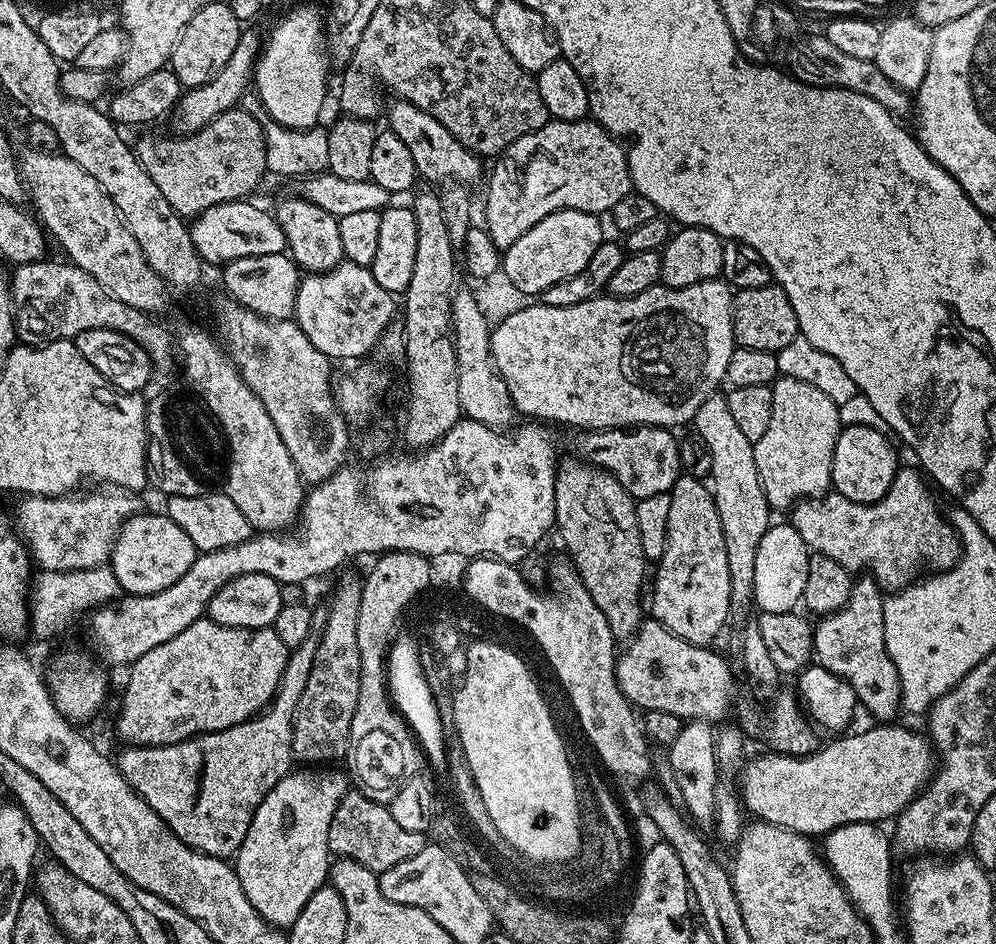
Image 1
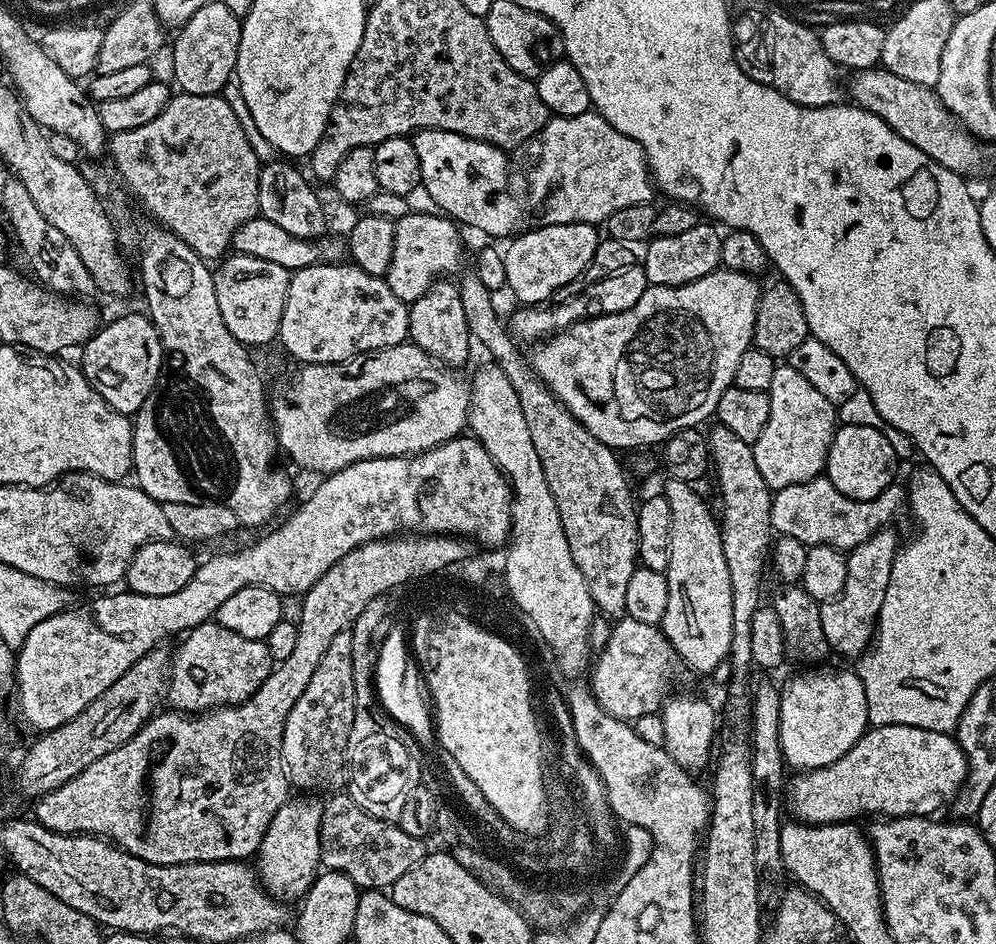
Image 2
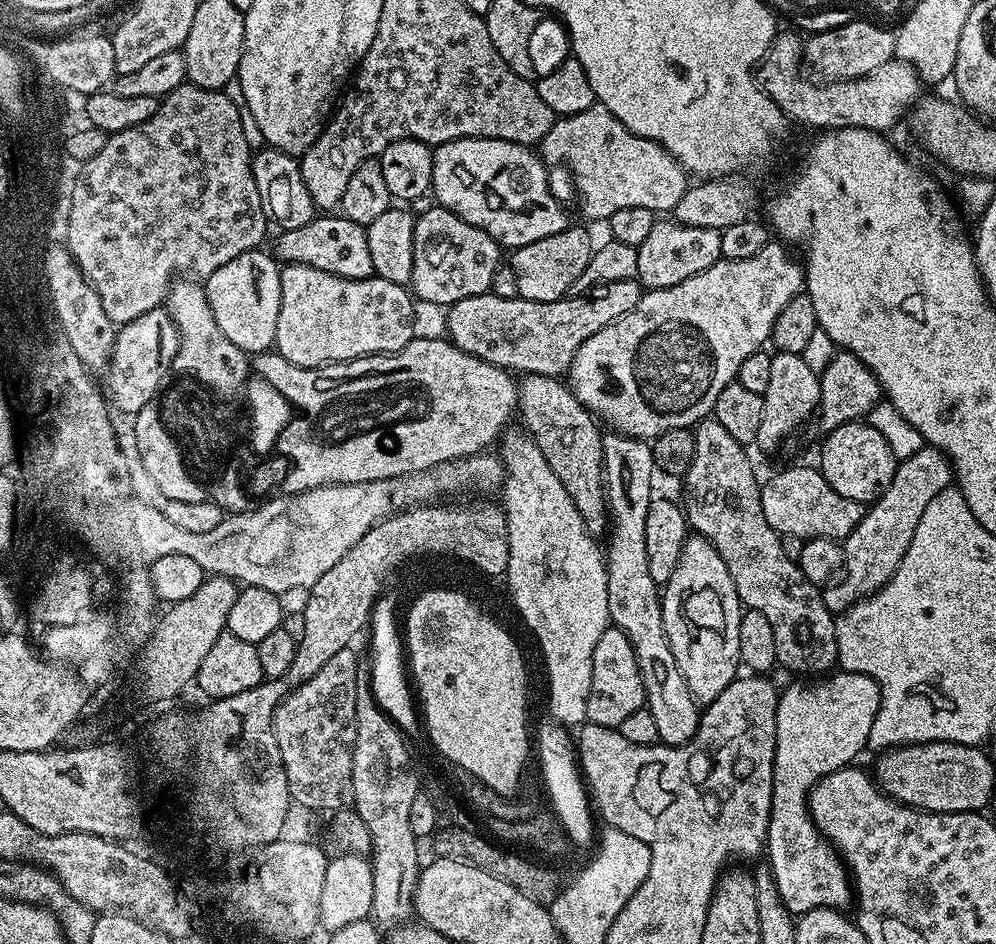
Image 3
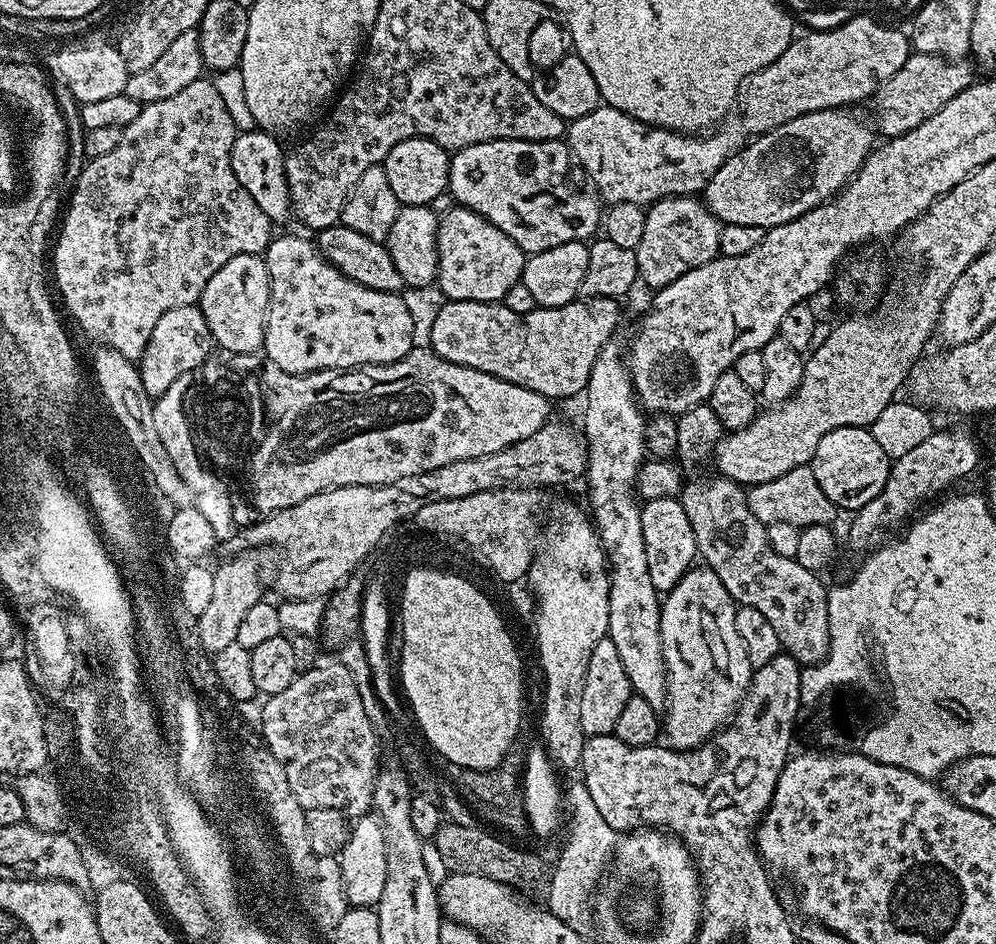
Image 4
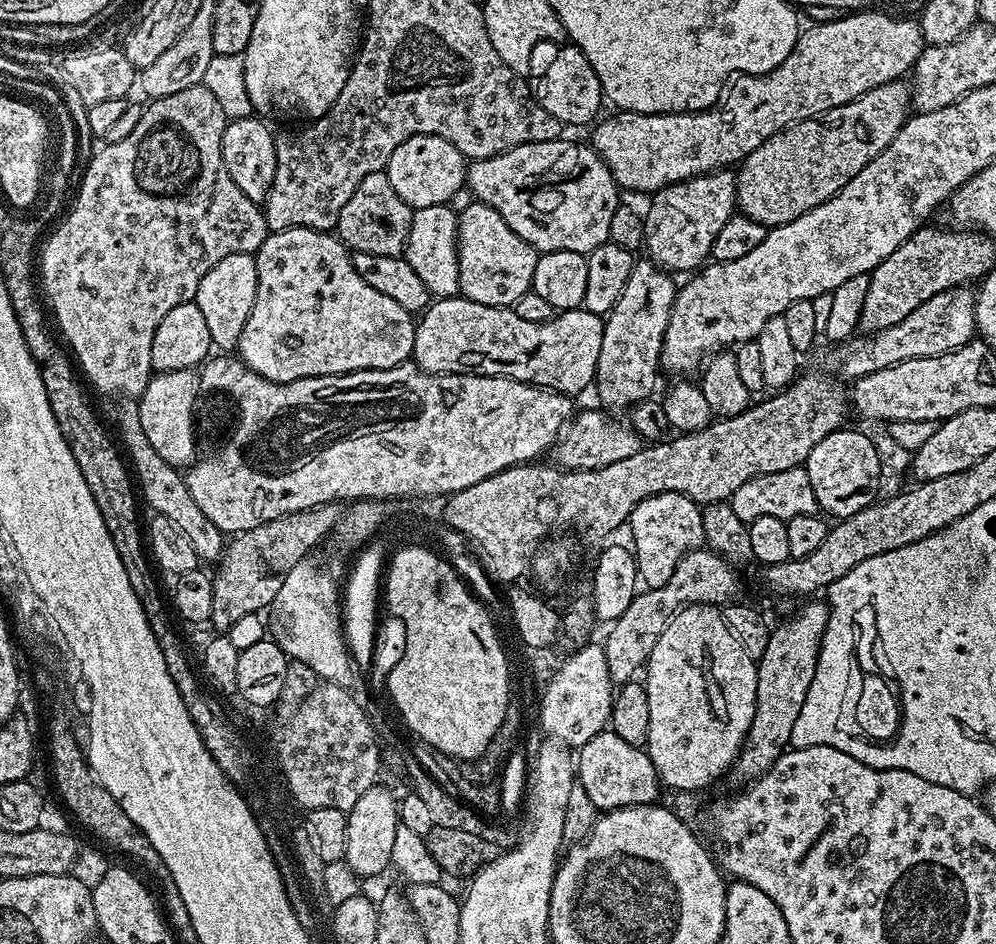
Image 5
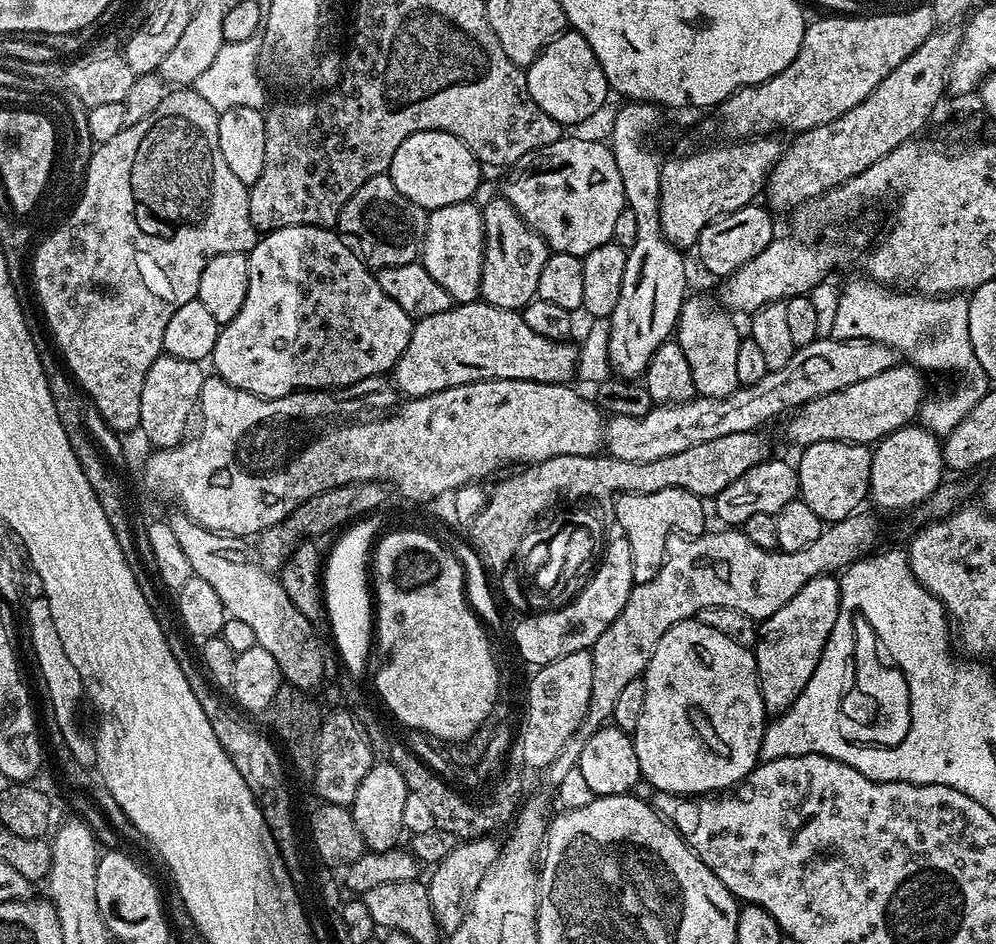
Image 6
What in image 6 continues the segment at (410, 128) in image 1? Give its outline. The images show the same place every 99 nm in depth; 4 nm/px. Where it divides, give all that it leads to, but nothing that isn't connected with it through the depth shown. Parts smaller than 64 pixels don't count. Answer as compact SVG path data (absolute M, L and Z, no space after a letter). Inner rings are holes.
M565 135L558 142L550 142L550 146L542 146L523 156L507 169L506 175L504 186L502 182L504 199L518 210L520 217L544 239L552 252L565 252L582 258L590 250L598 250L598 246L611 241L618 214L622 214L626 201L622 174L618 174L618 162L614 162L614 154L607 143Z

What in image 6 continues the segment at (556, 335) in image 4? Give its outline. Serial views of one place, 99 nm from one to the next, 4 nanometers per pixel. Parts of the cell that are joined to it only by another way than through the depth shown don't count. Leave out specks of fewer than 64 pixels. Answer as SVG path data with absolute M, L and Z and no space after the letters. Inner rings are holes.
M483 302L453 303L450 310L442 310L442 314L430 314L430 318L413 323L410 342L406 350L402 350L402 358L398 358L394 369L394 384L408 398L429 396L438 390L469 384L472 380L533 380L547 384L568 384L577 375L577 351L577 345L572 345L568 340L551 340L542 334L534 334L519 311Z

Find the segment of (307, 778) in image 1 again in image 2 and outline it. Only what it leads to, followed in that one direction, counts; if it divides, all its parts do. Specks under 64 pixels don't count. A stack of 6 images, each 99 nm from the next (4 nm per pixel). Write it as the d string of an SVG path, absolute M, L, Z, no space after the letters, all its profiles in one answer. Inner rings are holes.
M301 796L291 797L271 819L270 826L260 843L256 856L256 869L261 884L269 895L284 902L301 899L315 880L320 863L321 819L323 803L317 799Z

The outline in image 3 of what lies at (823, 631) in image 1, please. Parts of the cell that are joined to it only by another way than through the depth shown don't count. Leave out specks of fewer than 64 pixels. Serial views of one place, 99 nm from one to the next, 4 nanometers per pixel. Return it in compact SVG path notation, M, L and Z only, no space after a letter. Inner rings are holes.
M931 446L909 451L897 463L890 486L886 486L884 493L872 501L858 526L854 526L852 533L842 541L842 571L823 589L824 601L831 612L845 612L851 604L875 594L892 577L910 546L910 538L914 538L914 530L918 530L922 510L930 504L930 498L949 487L953 480L954 473L947 456Z

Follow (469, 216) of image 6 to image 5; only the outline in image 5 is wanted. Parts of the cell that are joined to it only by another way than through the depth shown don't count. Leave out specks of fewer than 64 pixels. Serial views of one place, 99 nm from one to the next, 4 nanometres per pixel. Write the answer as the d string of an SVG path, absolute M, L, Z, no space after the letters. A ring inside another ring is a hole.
M449 203L415 209L410 222L410 234L404 244L402 258L414 269L414 274L422 278L426 290L433 297L460 295L458 278L458 222L457 213Z

